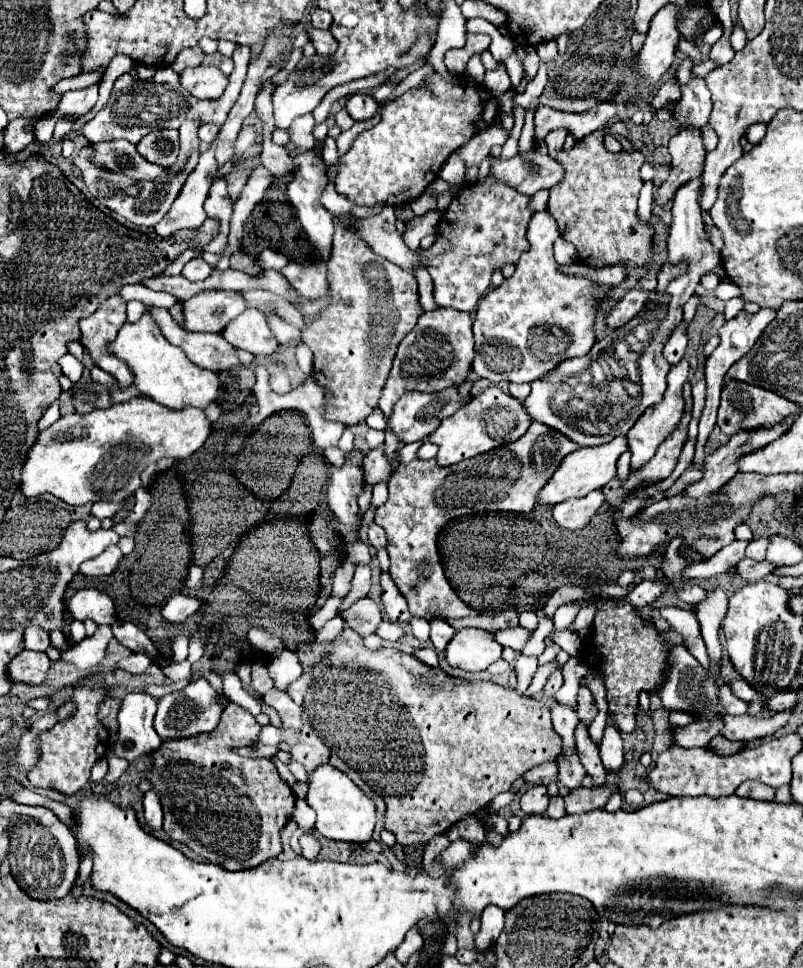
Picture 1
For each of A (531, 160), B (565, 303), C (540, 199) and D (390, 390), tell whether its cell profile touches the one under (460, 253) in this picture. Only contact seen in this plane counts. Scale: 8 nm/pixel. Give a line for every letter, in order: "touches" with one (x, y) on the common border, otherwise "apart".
A: touches (510, 185)
B: touches (527, 239)
C: touches (529, 204)
D: touches (455, 308)

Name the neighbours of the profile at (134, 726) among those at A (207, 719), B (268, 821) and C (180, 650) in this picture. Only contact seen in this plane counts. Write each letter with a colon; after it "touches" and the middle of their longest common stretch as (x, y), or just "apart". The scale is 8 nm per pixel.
A: touches (153, 723)
B: touches (156, 749)
C: apart

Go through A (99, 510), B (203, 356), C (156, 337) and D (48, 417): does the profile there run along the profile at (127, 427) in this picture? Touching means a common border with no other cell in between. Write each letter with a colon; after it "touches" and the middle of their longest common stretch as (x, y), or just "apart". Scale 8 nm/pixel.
A: touches (108, 500)
B: apart
C: touches (172, 408)
D: touches (50, 425)

